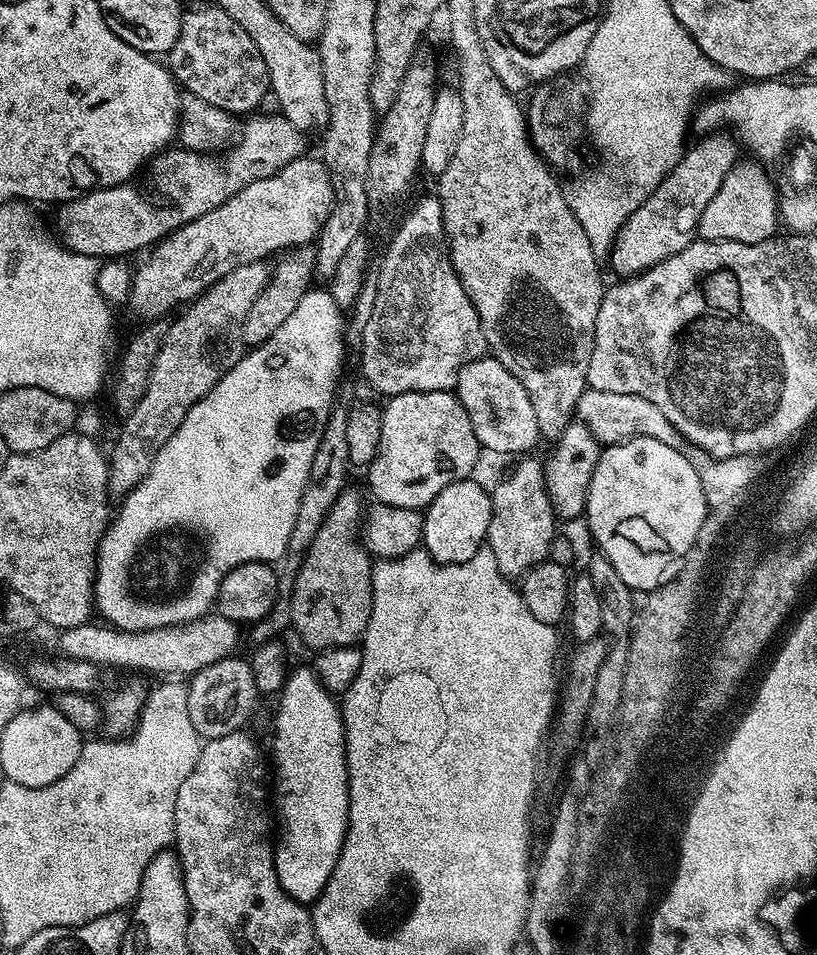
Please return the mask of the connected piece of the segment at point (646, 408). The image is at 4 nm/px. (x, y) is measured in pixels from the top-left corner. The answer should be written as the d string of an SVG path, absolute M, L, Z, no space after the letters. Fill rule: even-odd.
M588 388L582 394L582 398L578 398L574 416L579 423L584 424L596 443L601 446L621 444L624 440L633 438L654 438L674 448L682 440L674 430L674 426L666 422L662 410L658 410L654 402L646 402L646 398L638 398L636 394L614 394L610 390Z

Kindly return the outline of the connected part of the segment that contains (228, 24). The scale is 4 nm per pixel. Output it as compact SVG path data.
M215 6L196 8L181 15L180 37L166 54L166 64L172 79L184 92L233 114L255 113L264 95L267 97L270 92L266 62L262 62L262 54L250 42L250 34L230 14Z

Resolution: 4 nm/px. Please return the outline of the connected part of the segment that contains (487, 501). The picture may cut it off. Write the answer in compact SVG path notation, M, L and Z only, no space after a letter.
M476 478L459 480L442 490L428 503L423 513L423 551L430 553L437 564L461 564L480 548L485 547L492 517L492 498L489 489L483 488Z

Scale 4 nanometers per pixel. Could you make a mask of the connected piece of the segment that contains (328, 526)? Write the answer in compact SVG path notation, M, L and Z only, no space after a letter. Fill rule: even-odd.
M339 496L298 570L291 627L308 648L331 650L355 645L370 622L374 564L358 541L361 516L362 508L360 512L360 504L354 497Z

